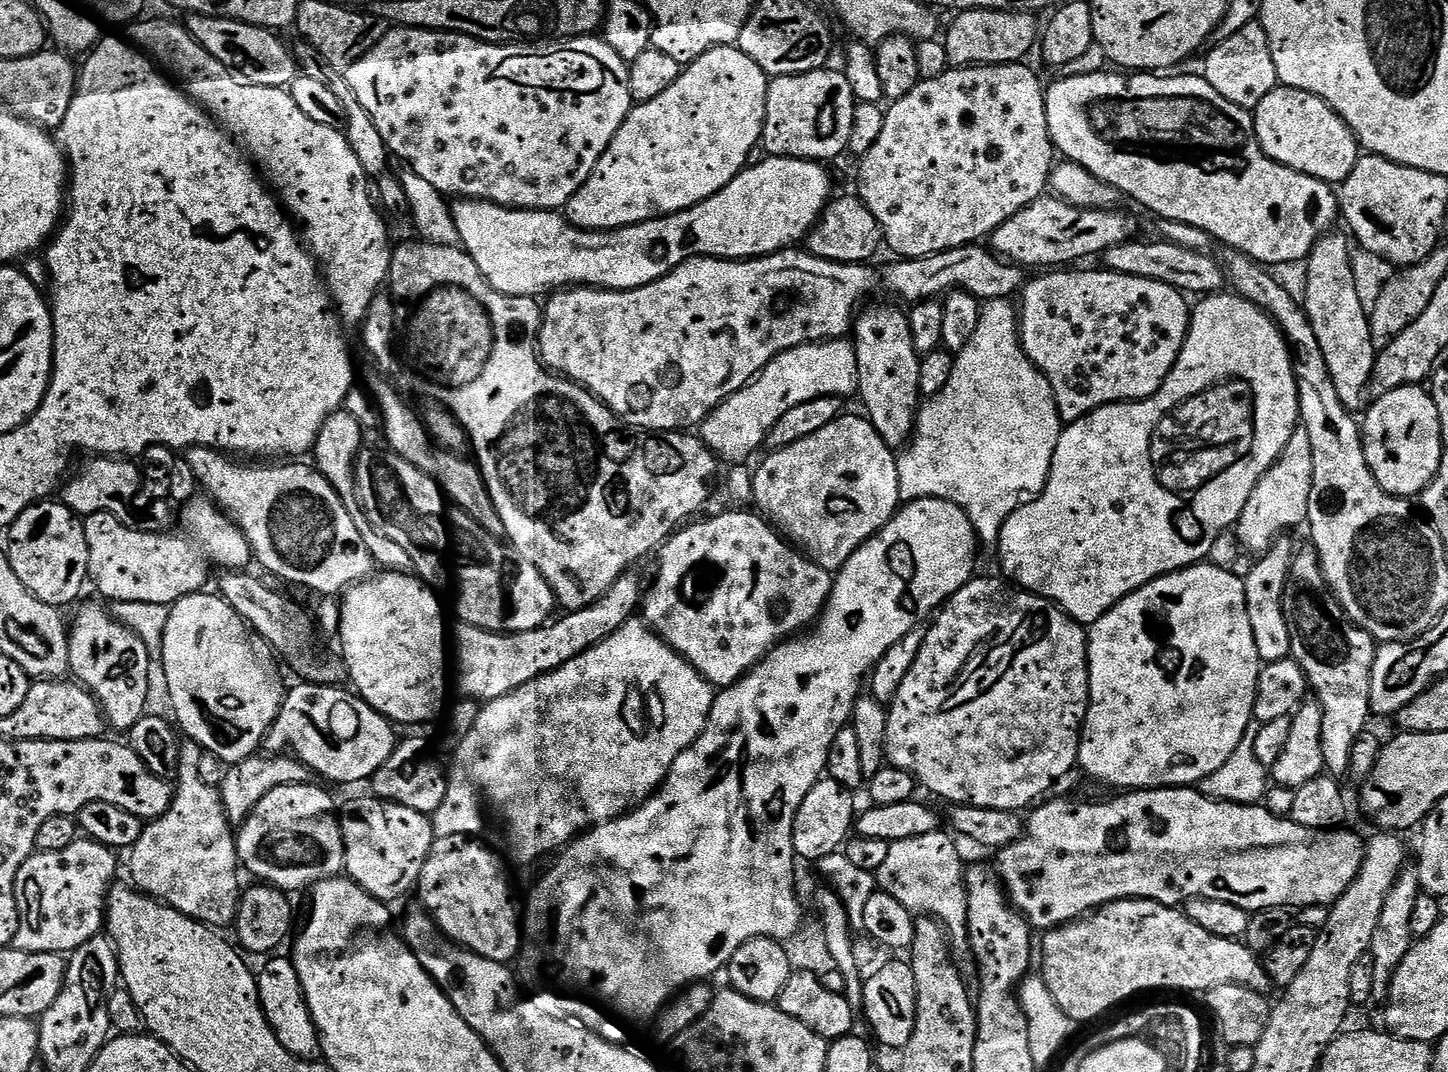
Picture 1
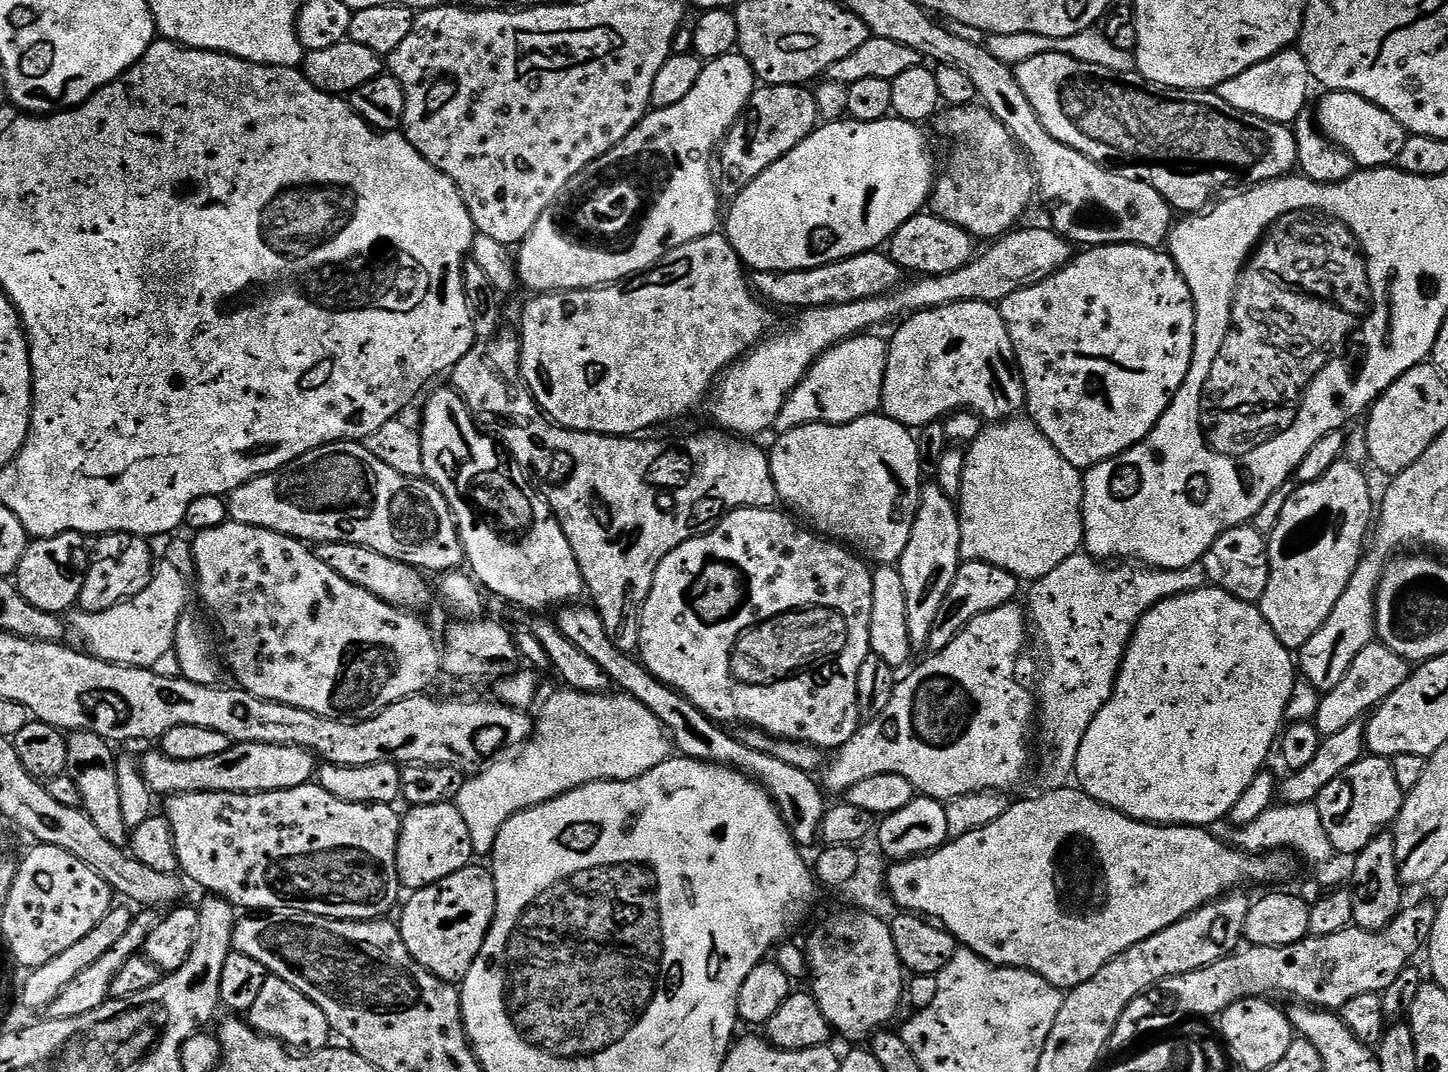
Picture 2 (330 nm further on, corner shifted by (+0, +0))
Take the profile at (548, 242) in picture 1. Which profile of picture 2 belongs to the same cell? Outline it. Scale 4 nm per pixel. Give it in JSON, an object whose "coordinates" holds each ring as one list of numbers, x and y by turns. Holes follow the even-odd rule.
{"coordinates":[[839,118,821,123,731,201,732,209,726,212,726,235,741,261,758,272,810,270,887,245,907,220,925,211,936,182,938,167,932,161,924,130,899,118,874,122]]}

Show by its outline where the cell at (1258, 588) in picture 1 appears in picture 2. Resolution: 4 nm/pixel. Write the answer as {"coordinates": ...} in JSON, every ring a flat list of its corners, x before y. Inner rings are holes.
{"coordinates":[[1341,458,1334,466,1330,466,1330,470,1326,470,1321,480,1300,484,1286,506,1282,506,1280,522,1267,537,1270,582,1266,586,1266,594,1262,594,1258,602,1258,607,1270,630,1274,630,1278,642,1282,642,1282,646,1289,650,1304,648,1306,642,1310,642,1310,638,1318,634,1318,630,1330,618,1330,610,1338,606,1338,598,1342,598,1354,570,1365,555,1366,541,1374,524,1374,500,1372,504,1372,488,1360,471,1357,465]]}

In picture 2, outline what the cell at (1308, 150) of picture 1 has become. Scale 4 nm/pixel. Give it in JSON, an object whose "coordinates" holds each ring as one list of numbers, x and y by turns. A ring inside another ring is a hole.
{"coordinates":[[1325,91,1323,95,1320,105,1314,108,1316,126,1327,140,1350,154,1357,169,1386,168,1399,161,1410,134,1394,114,1353,92]]}

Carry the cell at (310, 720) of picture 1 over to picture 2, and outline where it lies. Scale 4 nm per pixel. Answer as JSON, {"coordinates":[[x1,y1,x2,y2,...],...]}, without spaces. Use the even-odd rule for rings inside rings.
{"coordinates":[[233,743,226,754,198,758,198,762,178,762,162,751,148,752,142,759,146,786,157,796,181,796,187,792,277,792,309,783,317,775,318,760,304,748,277,744]]}

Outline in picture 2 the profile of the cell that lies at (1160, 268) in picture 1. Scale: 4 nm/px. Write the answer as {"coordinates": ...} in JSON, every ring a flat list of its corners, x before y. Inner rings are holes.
{"coordinates":[[1017,227,1015,230,1005,232,995,242,989,243,984,253,977,255,966,266,954,270,950,274,941,276,920,276,913,284,905,283,896,289,895,292,886,296,875,296,869,300,859,300,849,304,832,304,829,308,809,308,801,311,800,316,785,332,780,332,776,337,765,339,756,345,747,356,741,356,727,372,721,375,714,388,714,400,716,405,712,408,712,416,717,420,721,429,727,430,736,438,756,438,763,432,773,431,776,428,776,419,782,410,782,406,788,401,788,396,798,387,808,375,812,365,829,352,835,344,843,340,850,340,854,336,867,333,869,330,876,330,879,324,887,322,891,316,907,318,914,312,925,312,931,308,950,306,958,302,986,302,987,304,999,305,1010,294,1014,294,1020,288,1029,288,1054,273,1062,271,1072,261,1074,245,1071,240,1064,239,1059,232,1051,227,1045,228,1024,228]]}

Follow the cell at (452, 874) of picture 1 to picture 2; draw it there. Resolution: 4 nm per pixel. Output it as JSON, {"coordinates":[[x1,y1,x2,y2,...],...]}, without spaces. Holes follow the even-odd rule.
{"coordinates":[[476,867,463,868,437,884,415,889,409,895,412,897,403,901,404,913,398,919,406,950,430,974,448,984,459,985,468,979,470,966,484,949,484,939,496,917,496,883,487,867]]}

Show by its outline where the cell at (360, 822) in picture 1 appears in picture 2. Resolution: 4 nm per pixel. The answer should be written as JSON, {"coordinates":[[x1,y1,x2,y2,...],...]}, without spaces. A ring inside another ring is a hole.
{"coordinates":[[455,803,435,804,434,806,409,807,402,820,400,848,396,852,396,865,401,885,405,889,415,890,437,884,442,878,450,878,458,870,469,867,473,863,474,853,470,842,470,830,466,830,466,822]]}

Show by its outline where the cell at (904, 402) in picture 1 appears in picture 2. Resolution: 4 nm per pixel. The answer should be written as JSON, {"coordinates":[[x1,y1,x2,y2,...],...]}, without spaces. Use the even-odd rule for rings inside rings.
{"coordinates":[[928,482,920,489,920,509,912,527,912,537,898,562,902,574,902,587,906,589,906,622,910,626,913,649,925,647,938,622,944,603,962,563,960,547,960,510,957,501,941,490,935,482]]}

